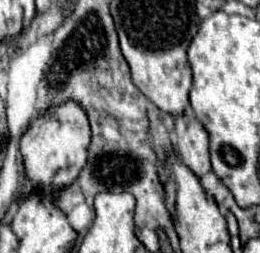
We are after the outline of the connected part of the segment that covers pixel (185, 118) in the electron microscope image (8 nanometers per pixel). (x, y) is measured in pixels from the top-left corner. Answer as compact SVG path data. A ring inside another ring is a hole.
M187 109L175 117L175 145L183 163L203 177L211 171L209 163L209 135L207 129L195 119L193 111Z

